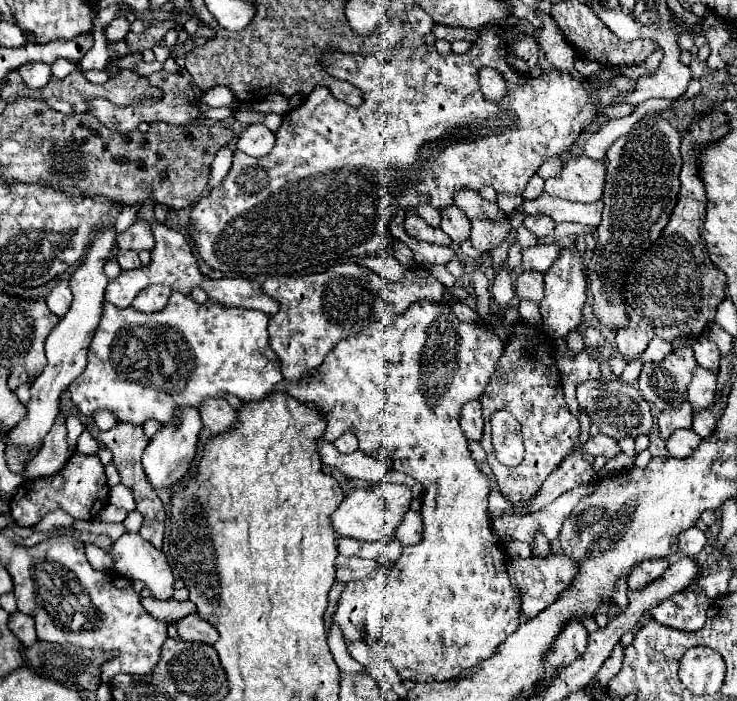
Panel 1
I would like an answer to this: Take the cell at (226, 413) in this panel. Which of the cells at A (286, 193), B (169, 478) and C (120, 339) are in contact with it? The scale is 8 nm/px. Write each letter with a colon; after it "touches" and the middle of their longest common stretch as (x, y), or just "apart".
A: apart
B: touches (200, 417)
C: touches (210, 397)

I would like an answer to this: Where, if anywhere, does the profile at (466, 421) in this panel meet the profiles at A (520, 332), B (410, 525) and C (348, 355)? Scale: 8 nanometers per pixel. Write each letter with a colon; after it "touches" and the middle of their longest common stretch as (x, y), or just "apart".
A: touches (482, 417)
B: apart
C: touches (459, 417)

